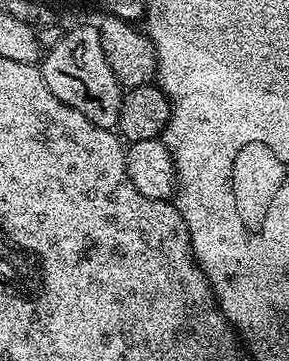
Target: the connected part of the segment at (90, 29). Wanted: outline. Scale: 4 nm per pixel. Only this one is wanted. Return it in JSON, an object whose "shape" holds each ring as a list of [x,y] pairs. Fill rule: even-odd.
{"shape":[[[97,25],[70,26],[60,42],[45,51],[40,69],[48,92],[52,92],[56,100],[68,104],[68,108],[76,108],[76,112],[88,116],[88,120],[100,128],[114,130],[117,127],[124,87],[104,60]]]}

